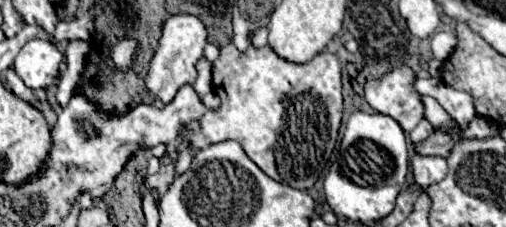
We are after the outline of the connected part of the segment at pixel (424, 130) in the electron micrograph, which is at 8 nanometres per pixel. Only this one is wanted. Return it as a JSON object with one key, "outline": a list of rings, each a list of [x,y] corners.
{"outline":[[[422,119],[418,125],[416,125],[416,129],[410,133],[410,141],[416,145],[416,143],[422,143],[424,139],[428,139],[428,135],[432,135],[434,133],[434,127],[426,121],[426,119]]]}

